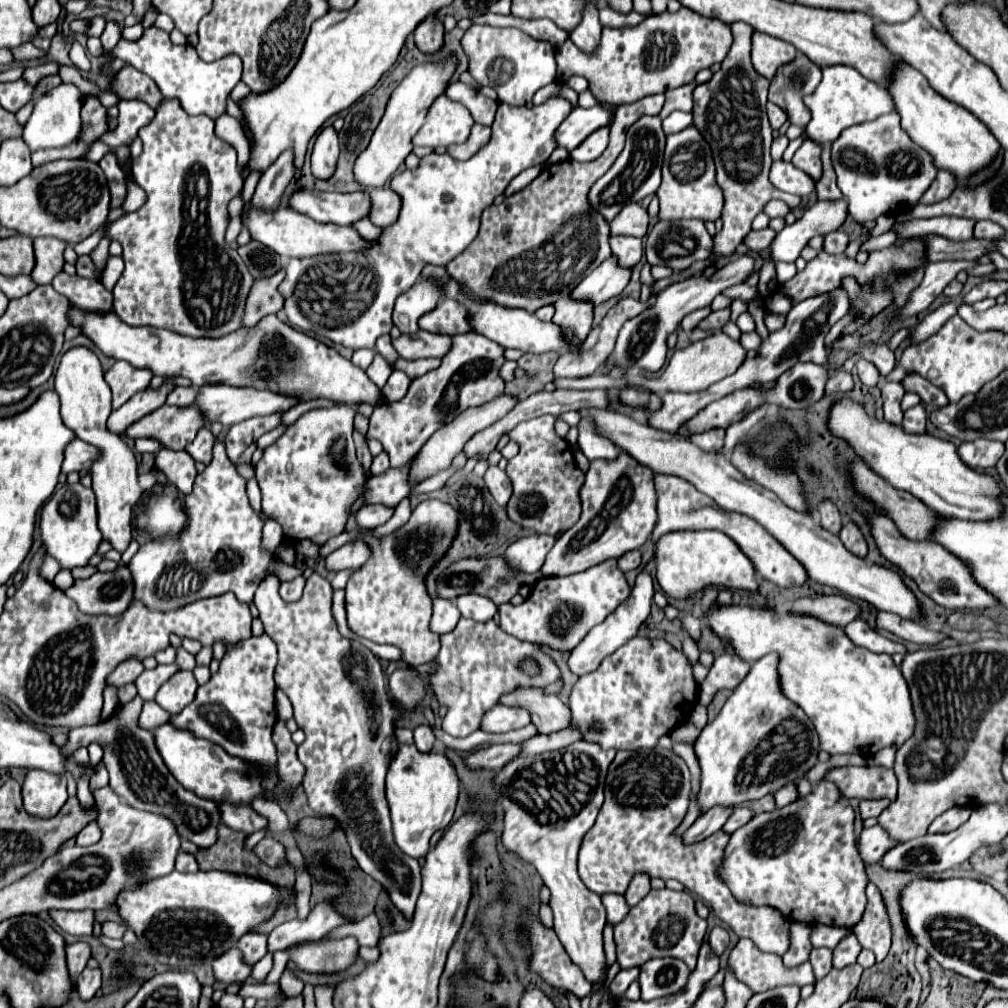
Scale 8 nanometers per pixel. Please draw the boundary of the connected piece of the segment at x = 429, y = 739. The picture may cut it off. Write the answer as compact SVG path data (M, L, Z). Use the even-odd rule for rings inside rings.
M417 725L413 729L413 733L415 733L415 745L419 747L419 751L427 753L427 751L431 751L435 747L435 735L433 735L429 725Z

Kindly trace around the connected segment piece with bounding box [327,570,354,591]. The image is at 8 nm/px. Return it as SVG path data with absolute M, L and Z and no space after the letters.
M343 570L337 572L335 575L329 574L327 578L331 583L333 590L335 591L337 589L345 589L347 581L349 580L353 572L354 570Z

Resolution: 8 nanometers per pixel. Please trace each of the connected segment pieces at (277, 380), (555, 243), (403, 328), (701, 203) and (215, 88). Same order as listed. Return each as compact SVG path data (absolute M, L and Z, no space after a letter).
M71 309L71 321L109 357L123 359L133 367L149 369L161 377L187 377L193 387L223 383L231 387L255 387L275 391L297 399L299 403L311 399L329 399L341 405L387 405L383 391L367 377L367 373L343 359L335 349L321 341L281 323L277 315L263 317L255 327L241 327L231 335L219 339L187 339L173 331L155 327L131 327L115 313L85 313Z
M649 95L635 103L619 105L611 123L609 145L603 155L589 163L565 159L547 165L523 191L499 205L489 205L481 217L479 235L445 269L479 297L493 299L505 307L521 307L535 313L539 307L569 295L609 255L609 223L587 207L587 191L623 151L627 129L641 115L657 115L663 95Z
M417 283L409 291L405 291L393 311L393 323L403 335L415 335L419 331L419 317L431 311L443 295L439 295L439 287L431 287L431 283Z
M689 125L687 129L667 135L667 149L663 161L663 183L657 191L659 197L659 219L711 219L721 215L723 193L715 183L715 165L711 147L701 137L701 133Z
M149 27L137 41L121 39L115 49L109 51L109 59L123 59L135 69L149 75L161 93L165 97L177 97L181 101L181 107L189 115L209 115L211 119L217 119L221 113L225 113L225 101L231 89L241 81L243 73L243 61L237 55L225 55L213 63L207 63L199 59L197 51L191 45L175 45L169 39L169 33Z

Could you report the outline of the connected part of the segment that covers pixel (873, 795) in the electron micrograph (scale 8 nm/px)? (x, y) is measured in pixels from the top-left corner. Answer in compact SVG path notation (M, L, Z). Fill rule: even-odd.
M835 767L825 775L827 781L835 783L843 799L897 799L897 779L891 769L883 767Z

